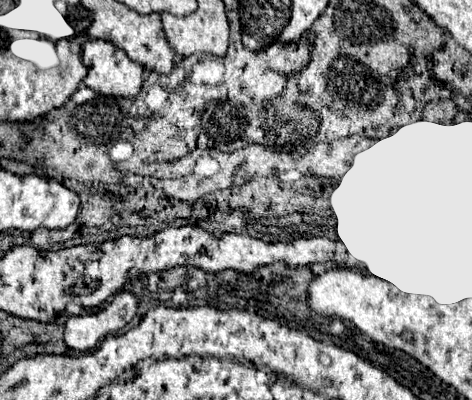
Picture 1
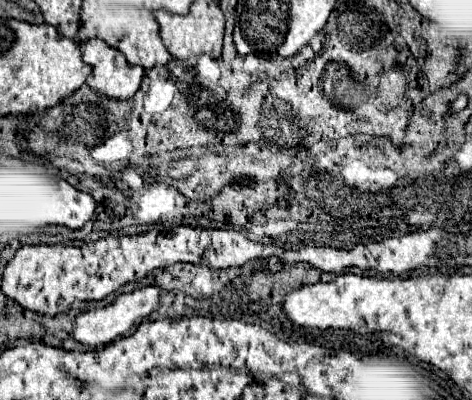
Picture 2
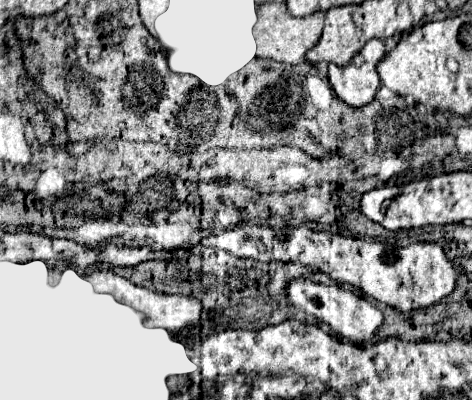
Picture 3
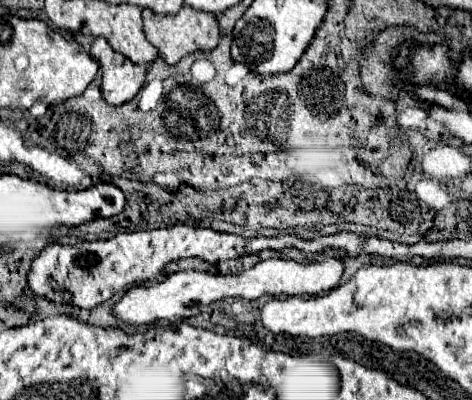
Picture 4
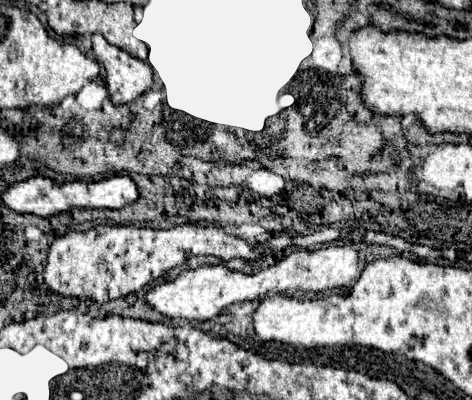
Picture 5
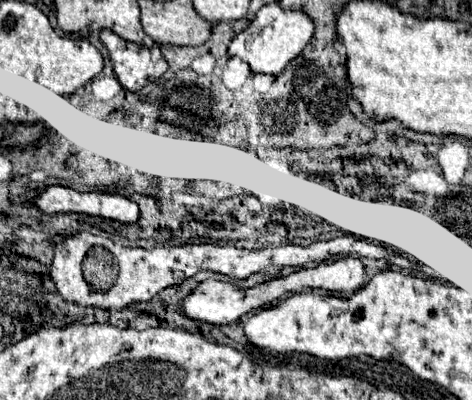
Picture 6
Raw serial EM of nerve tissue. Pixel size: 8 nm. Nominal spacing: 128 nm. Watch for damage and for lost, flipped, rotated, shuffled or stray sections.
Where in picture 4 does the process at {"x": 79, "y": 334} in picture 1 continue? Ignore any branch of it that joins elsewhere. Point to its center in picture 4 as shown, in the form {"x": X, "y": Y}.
{"x": 184, "y": 295}

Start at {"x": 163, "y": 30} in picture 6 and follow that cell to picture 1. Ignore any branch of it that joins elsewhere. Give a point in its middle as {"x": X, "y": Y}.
{"x": 207, "y": 30}

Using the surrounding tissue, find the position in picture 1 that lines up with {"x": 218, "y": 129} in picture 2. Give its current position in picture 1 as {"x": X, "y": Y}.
{"x": 217, "y": 131}

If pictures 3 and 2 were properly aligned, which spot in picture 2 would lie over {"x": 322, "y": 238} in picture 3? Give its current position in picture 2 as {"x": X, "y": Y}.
{"x": 149, "y": 238}

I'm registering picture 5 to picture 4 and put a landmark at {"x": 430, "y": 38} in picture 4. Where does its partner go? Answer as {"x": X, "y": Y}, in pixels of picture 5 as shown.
{"x": 431, "y": 43}

